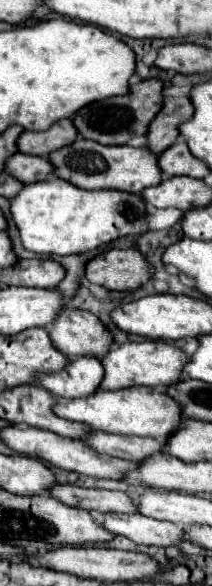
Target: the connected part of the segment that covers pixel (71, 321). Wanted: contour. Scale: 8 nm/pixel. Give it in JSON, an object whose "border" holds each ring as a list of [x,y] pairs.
{"border":[[[62,310],[48,334],[52,344],[68,358],[102,358],[114,344],[110,330],[92,312],[84,310]]]}

